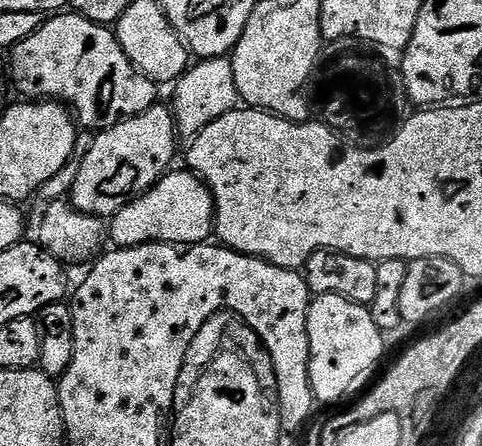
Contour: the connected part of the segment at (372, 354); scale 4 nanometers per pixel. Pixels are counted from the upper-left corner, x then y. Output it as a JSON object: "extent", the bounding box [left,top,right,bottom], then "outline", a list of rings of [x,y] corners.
{"extent":[307,294,385,403],"outline":[[[320,294],[312,297],[307,313],[307,331],[311,349],[309,380],[316,403],[354,399],[372,385],[375,369],[383,358],[385,331],[377,328],[377,320],[373,320],[368,307],[345,300],[345,296]]]}

